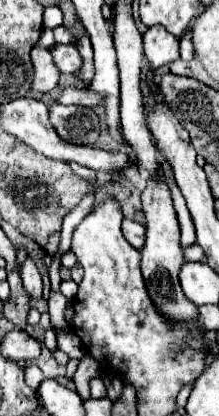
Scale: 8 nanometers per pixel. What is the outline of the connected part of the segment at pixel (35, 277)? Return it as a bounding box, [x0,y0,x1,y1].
[20,255,42,297]

